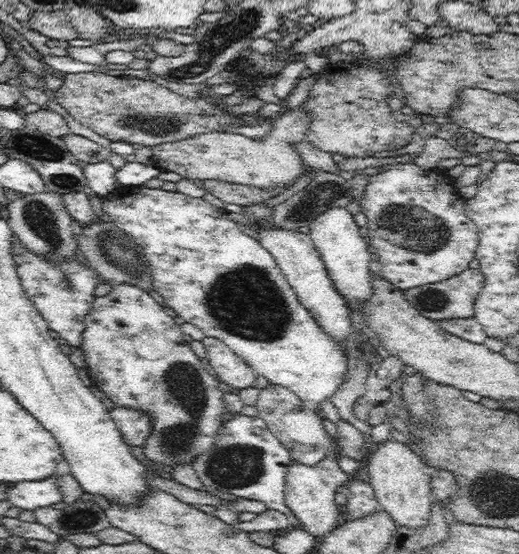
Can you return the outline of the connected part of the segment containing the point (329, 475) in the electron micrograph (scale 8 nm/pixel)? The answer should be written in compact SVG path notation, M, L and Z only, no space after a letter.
M333 447L333 451L316 465L310 467L293 461L286 473L286 505L294 517L300 521L303 529L314 537L330 533L341 523L339 519L341 512L338 510L339 505L335 503L334 495L338 488L349 481L349 475L340 469L339 457L340 449Z

